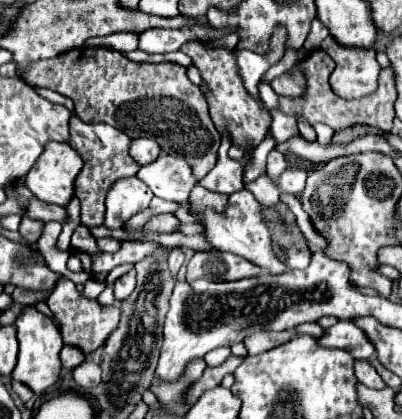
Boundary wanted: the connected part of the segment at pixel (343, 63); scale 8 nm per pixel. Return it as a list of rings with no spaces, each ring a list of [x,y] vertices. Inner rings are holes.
[[[327,36],[321,50],[335,60],[335,70],[329,76],[331,88],[343,98],[363,98],[377,90],[379,64],[375,60],[375,50],[359,54],[359,50],[347,50],[339,46],[335,38]]]

